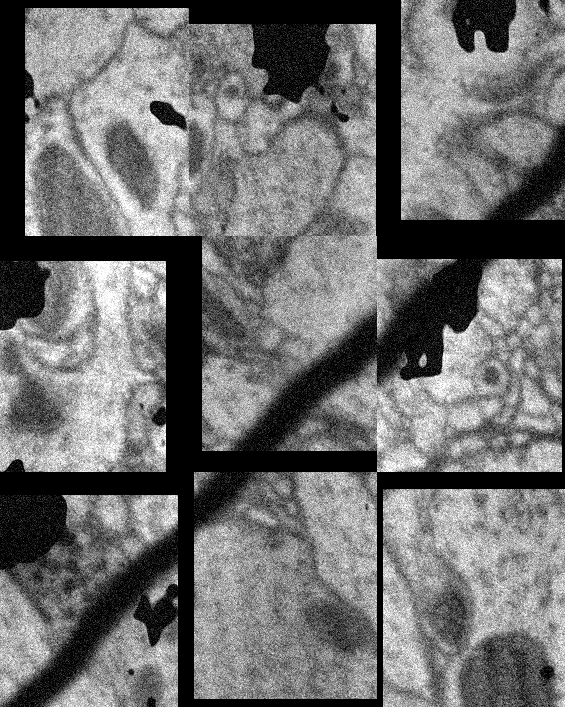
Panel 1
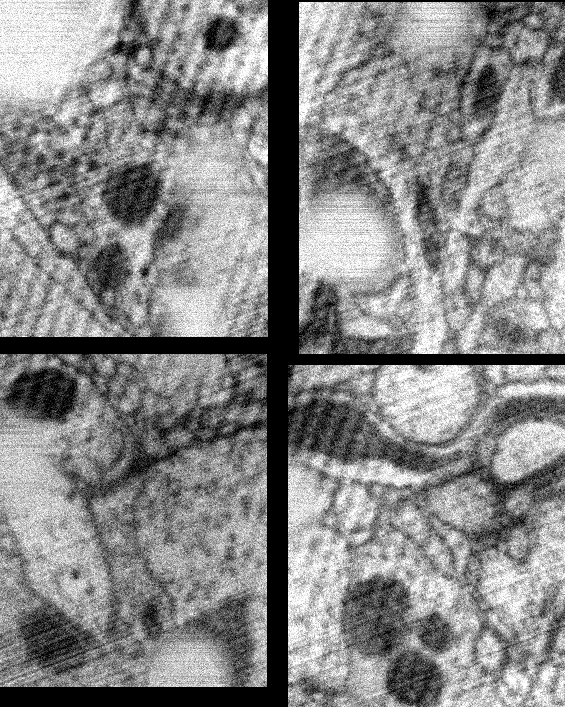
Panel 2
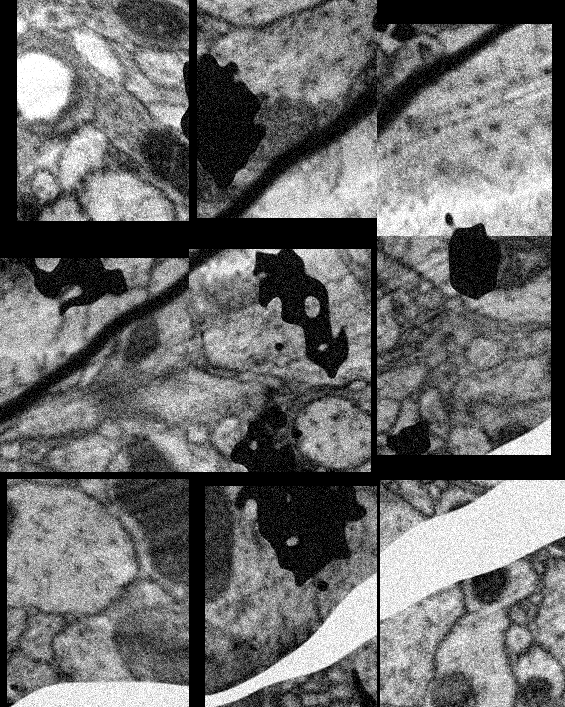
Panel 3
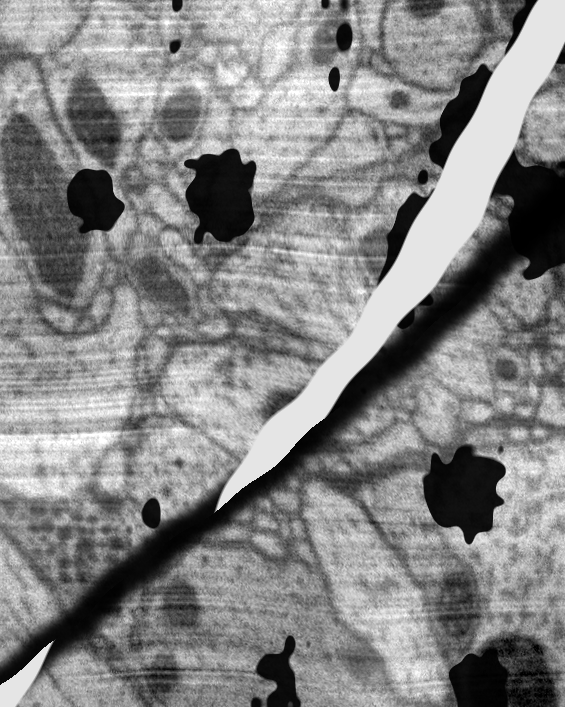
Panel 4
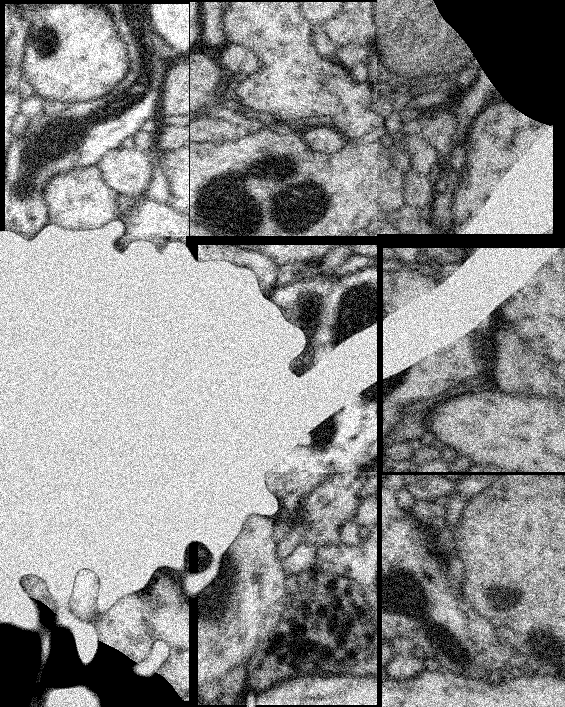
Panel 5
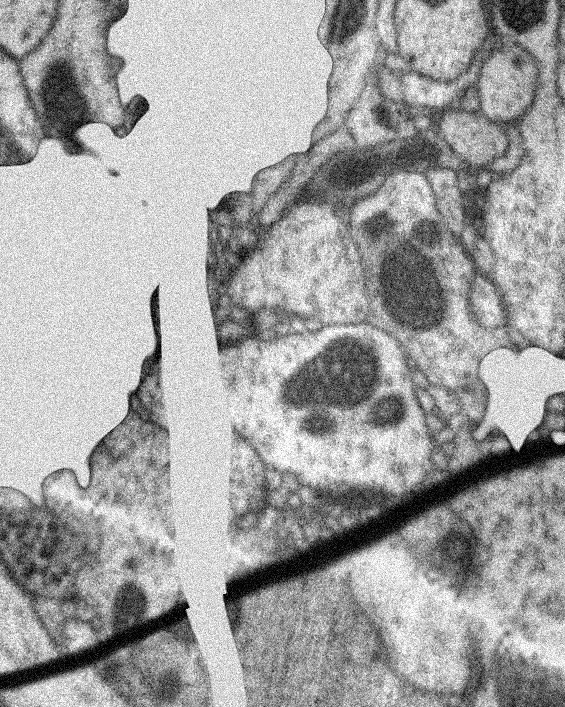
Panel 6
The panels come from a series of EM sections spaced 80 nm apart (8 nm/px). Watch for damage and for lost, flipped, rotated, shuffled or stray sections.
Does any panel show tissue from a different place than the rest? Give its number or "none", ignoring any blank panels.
3

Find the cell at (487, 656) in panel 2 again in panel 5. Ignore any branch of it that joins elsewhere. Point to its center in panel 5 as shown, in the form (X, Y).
(326, 139)

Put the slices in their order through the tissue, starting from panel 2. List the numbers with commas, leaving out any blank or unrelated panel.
2, 5, 1, 4, 6

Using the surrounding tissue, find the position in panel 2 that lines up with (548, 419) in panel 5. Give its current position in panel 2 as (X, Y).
(85, 557)

